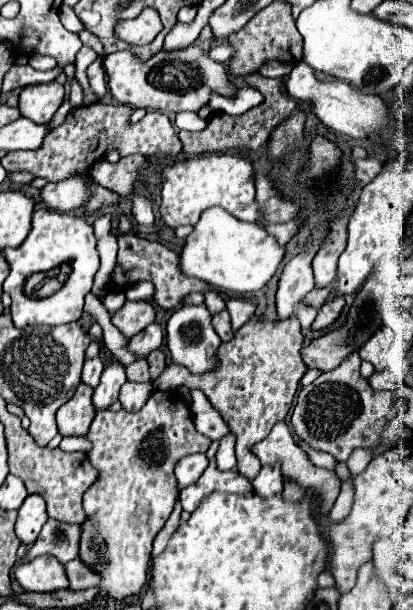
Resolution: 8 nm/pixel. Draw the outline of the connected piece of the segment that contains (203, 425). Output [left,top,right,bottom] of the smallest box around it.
[190,390,230,440]

